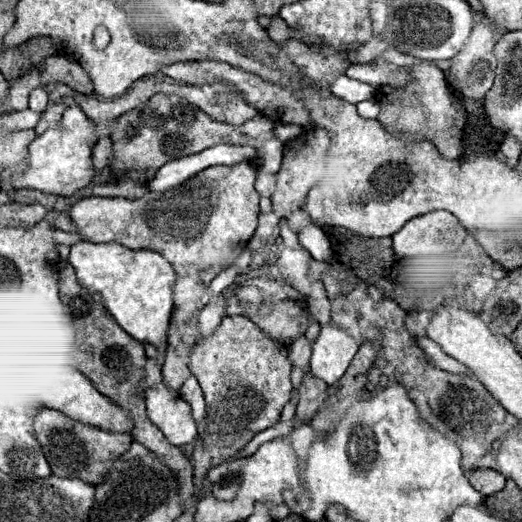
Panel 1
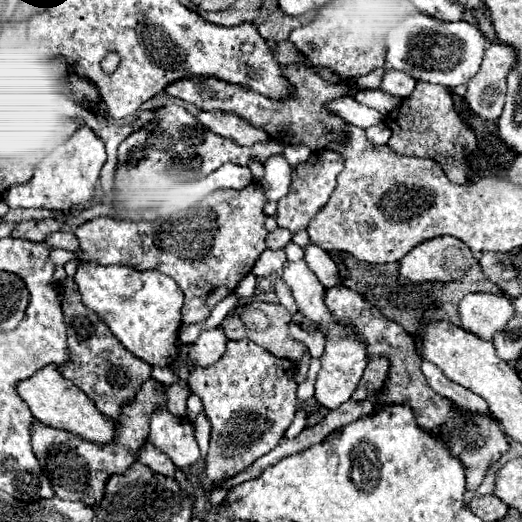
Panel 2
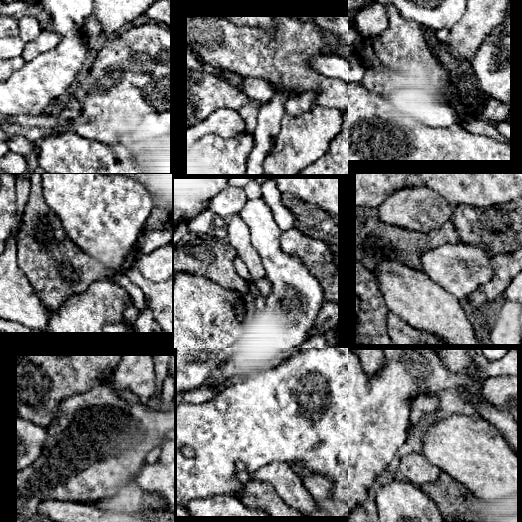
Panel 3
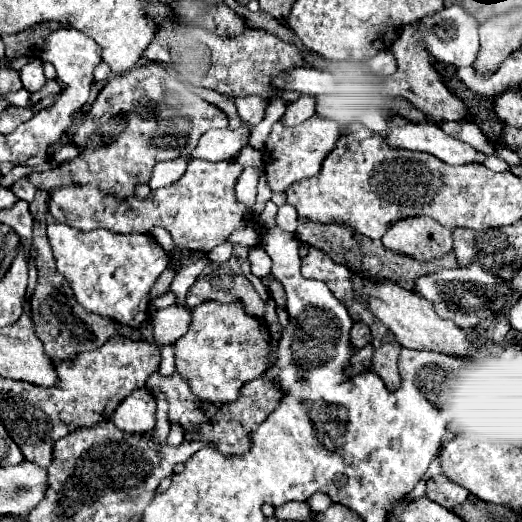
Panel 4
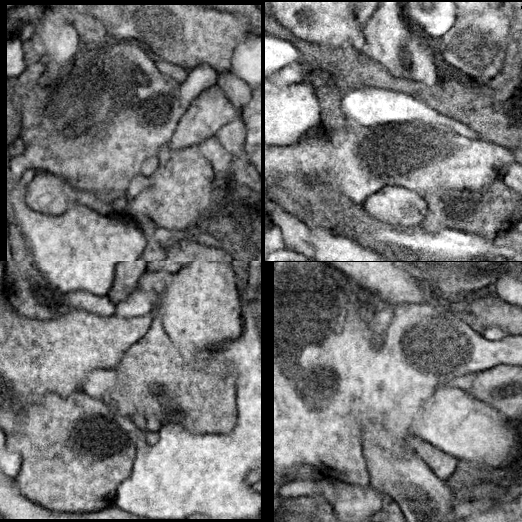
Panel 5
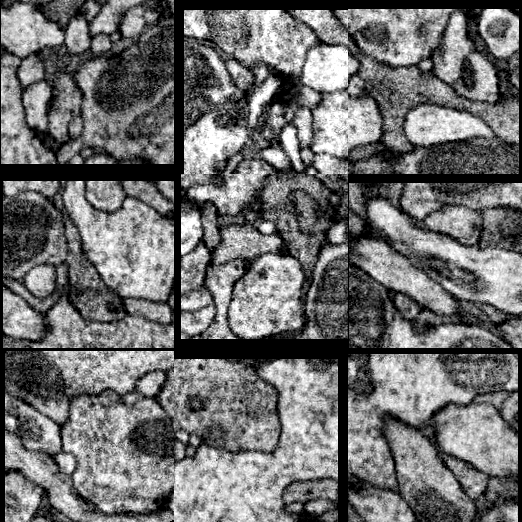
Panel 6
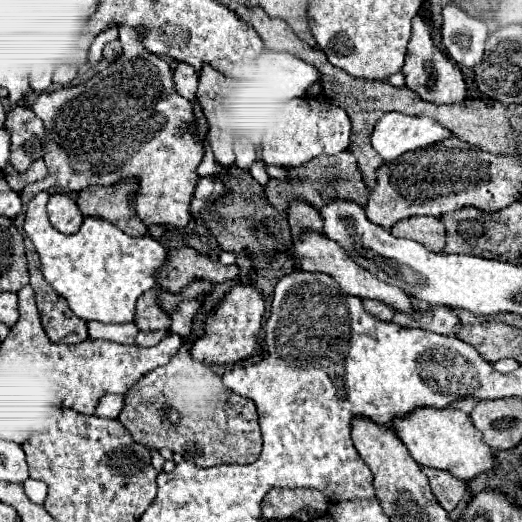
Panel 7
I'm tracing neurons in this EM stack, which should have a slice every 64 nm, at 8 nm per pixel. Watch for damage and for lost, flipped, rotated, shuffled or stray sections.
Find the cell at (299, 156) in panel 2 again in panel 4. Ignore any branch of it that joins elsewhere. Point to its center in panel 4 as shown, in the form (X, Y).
(305, 107)

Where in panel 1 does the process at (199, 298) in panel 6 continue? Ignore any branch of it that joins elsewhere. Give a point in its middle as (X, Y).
(210, 317)

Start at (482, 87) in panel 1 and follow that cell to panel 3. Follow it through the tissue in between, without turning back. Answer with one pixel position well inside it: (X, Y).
(484, 6)

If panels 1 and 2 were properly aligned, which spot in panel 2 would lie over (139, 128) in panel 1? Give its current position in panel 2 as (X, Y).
(147, 150)

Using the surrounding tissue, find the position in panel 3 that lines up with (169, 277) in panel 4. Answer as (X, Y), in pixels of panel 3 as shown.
(156, 219)

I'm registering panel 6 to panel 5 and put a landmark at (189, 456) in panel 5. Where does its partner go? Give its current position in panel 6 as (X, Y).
(229, 471)

